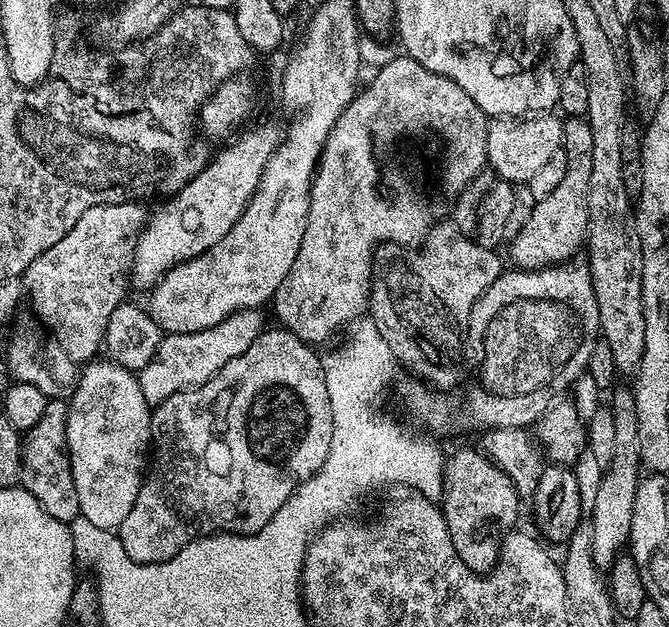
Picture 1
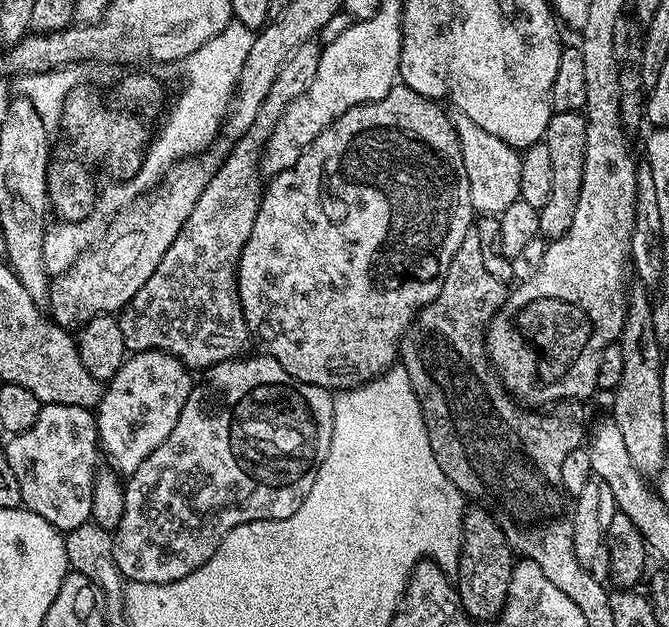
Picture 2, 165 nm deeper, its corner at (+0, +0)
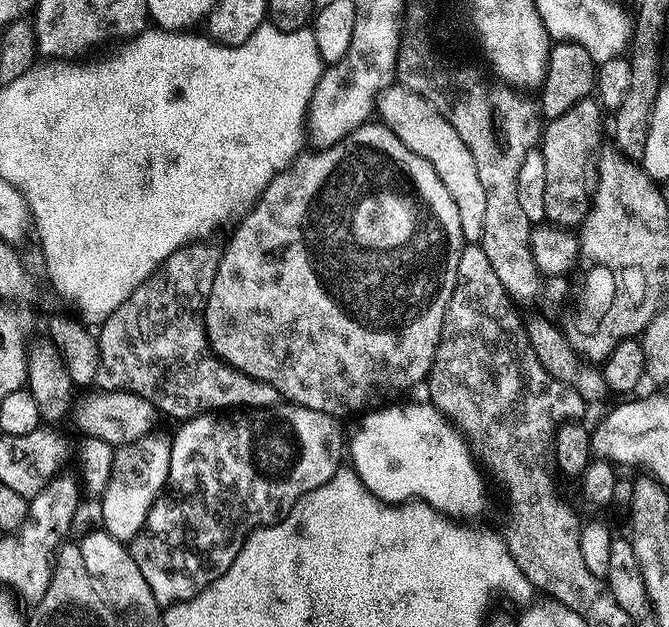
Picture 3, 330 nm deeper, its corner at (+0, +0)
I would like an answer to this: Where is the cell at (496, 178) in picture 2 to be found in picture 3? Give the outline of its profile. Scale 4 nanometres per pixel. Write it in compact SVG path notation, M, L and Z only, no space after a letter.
M397 82L380 93L378 116L400 141L414 150L414 154L434 166L438 178L442 178L442 186L450 190L450 198L454 198L454 206L458 206L458 218L462 222L465 241L479 241L483 234L483 219L486 217L486 193L478 178L475 160L454 126L426 98Z

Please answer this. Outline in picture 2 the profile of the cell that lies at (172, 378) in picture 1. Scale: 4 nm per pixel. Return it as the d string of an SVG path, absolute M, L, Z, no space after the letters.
M134 352L125 359L124 365L118 370L118 374L114 374L112 380L107 381L106 387L103 389L103 396L98 405L98 411L95 413L96 429L100 431L100 444L108 451L108 456L112 459L111 467L120 474L131 474L138 470L138 466L142 466L142 462L146 458L150 458L150 454L154 454L154 450L158 450L158 446L162 446L162 442L166 442L166 438L170 434L170 430L174 430L174 422L178 422L178 414L182 414L182 406L188 401L188 395L194 387L193 373L185 368L177 356L172 356L169 352Z

